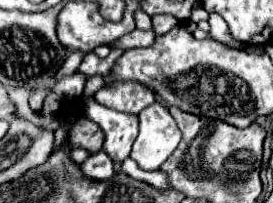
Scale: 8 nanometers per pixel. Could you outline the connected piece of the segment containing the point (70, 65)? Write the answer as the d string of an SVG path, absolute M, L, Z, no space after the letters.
M71 54L71 56L65 60L65 64L61 66L61 70L55 74L53 80L57 82L57 80L61 80L61 78L65 78L65 76L71 76L73 72L77 72L81 60L83 60L83 54Z

